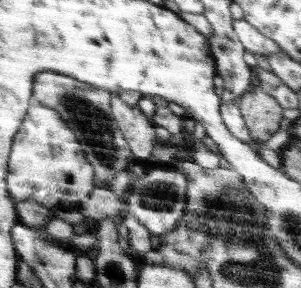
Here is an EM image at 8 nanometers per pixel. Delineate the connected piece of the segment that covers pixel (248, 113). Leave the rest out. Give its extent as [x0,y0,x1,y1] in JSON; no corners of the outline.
[236,86,282,143]

